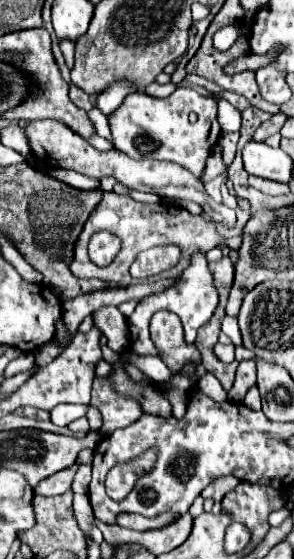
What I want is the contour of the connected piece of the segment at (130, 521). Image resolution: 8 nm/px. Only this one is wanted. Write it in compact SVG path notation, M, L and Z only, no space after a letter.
M120 513L120 517L116 519L118 525L128 527L128 529L136 529L136 531L146 531L146 529L156 529L162 525L168 525L170 521L174 521L176 515L160 515L156 519L146 519L142 515L134 515L134 513Z

